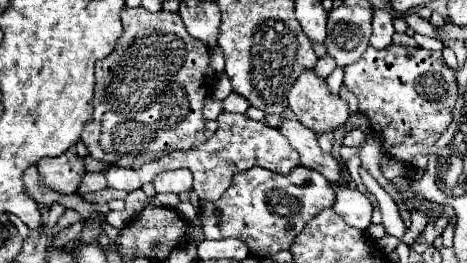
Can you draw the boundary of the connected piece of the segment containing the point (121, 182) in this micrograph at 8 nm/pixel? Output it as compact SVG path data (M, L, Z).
M222 112L218 116L218 130L214 132L212 138L208 138L206 142L202 142L196 148L190 150L178 150L178 152L170 152L160 156L158 160L144 164L142 168L104 168L102 174L108 180L108 188L116 188L116 190L138 190L142 188L142 184L152 182L154 176L158 176L160 172L168 172L174 168L188 168L194 174L194 192L200 196L200 200L218 200L218 196L222 196L222 192L230 186L232 176L236 172L248 170L252 166L262 166L268 168L272 172L290 172L290 168L298 166L298 154L290 148L288 140L276 130L270 128L262 122L250 120L244 114L230 114L230 112Z

